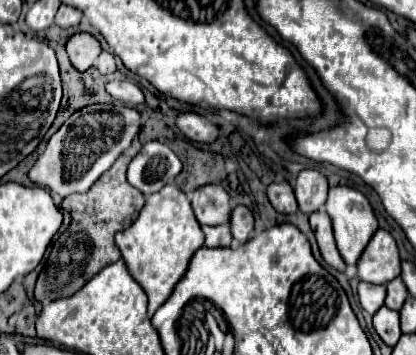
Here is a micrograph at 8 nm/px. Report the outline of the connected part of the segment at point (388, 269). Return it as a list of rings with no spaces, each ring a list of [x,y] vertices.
[[[378,229],[358,261],[358,277],[368,283],[386,285],[400,275],[400,255],[394,237]]]

